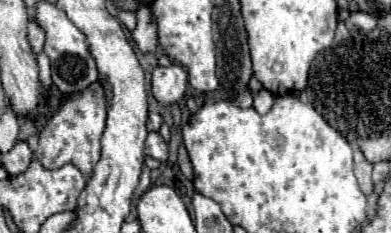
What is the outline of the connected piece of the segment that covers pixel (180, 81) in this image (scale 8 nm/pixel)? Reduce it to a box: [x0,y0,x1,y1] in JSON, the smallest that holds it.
[152,64,188,104]

